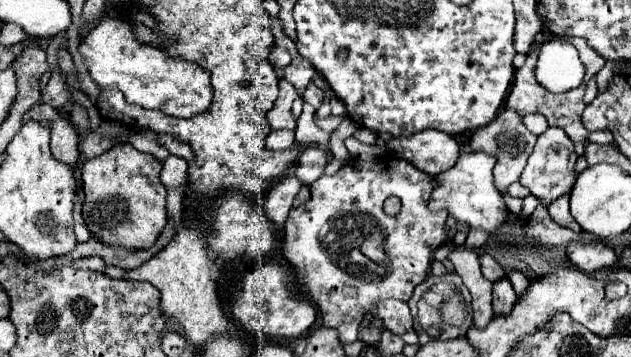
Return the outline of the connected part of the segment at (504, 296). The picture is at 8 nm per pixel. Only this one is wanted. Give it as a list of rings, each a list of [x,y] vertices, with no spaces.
[[[501,278],[493,284],[493,312],[497,316],[507,316],[515,304],[515,292],[507,278]]]

